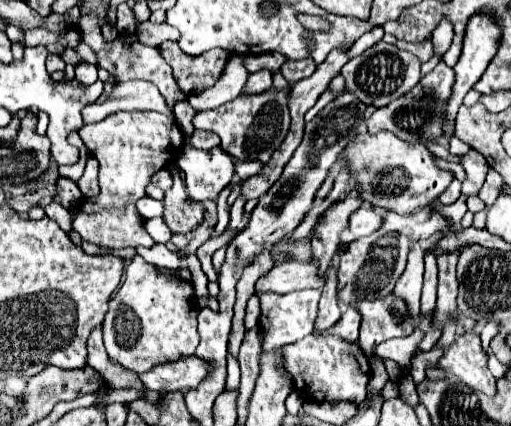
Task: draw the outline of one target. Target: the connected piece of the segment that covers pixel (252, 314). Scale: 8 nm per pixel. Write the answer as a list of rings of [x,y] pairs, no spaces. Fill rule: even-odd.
[[[252,296],[246,304],[246,314],[244,314],[244,326],[246,330],[258,326],[258,320],[260,320],[260,304],[258,304],[258,298]]]

